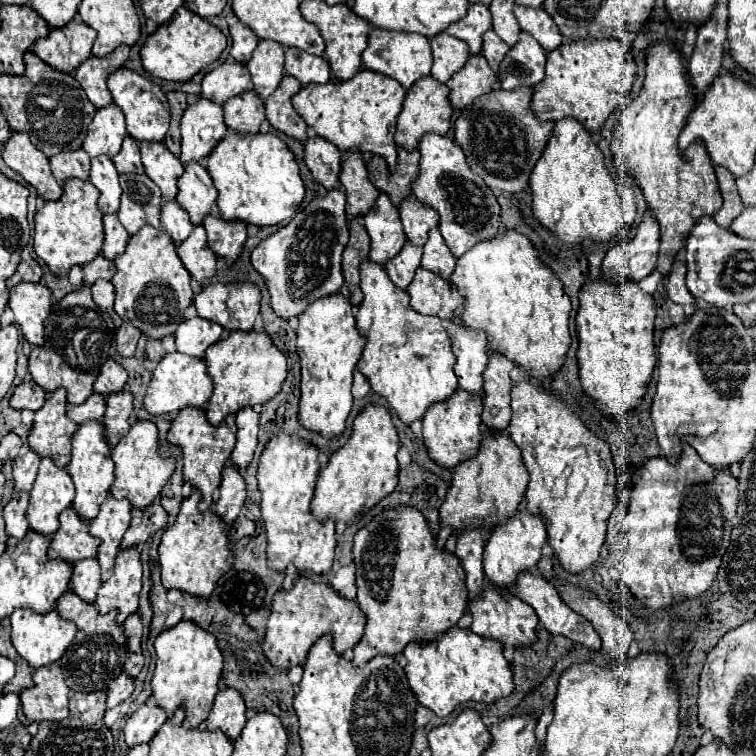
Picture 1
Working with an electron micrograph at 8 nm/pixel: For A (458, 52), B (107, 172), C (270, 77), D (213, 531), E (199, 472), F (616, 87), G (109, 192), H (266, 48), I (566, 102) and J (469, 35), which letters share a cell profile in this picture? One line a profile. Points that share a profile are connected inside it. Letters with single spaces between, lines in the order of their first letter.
A
B G
C H
D
E
F I
J

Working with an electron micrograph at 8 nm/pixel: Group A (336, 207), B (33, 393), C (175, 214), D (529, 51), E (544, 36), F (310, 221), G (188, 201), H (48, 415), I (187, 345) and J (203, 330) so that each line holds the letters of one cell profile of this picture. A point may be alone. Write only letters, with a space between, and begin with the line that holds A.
A F
B
C
D
E
G
H
I J

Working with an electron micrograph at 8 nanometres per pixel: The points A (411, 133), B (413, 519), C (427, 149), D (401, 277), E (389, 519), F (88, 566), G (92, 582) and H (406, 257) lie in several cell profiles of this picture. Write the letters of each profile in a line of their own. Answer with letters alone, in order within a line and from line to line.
A
B E
C
D H
F G

